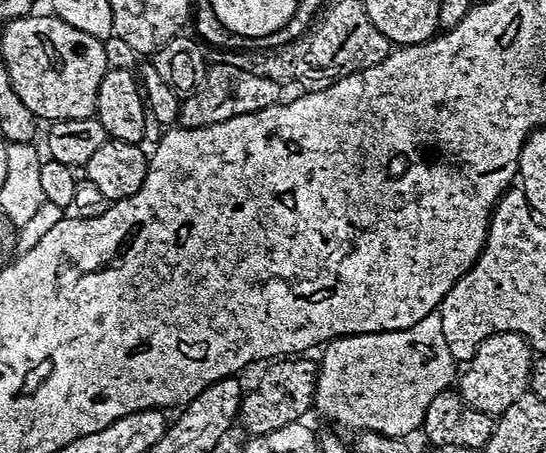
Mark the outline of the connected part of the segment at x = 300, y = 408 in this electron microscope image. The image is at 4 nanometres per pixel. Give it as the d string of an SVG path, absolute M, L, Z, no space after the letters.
M287 356L281 360L274 360L265 367L266 371L258 378L258 387L255 390L247 389L242 395L242 406L238 409L237 421L247 431L247 435L267 434L276 428L284 428L284 424L305 419L306 413L314 406L314 393L318 387L318 362L309 362L306 356Z

